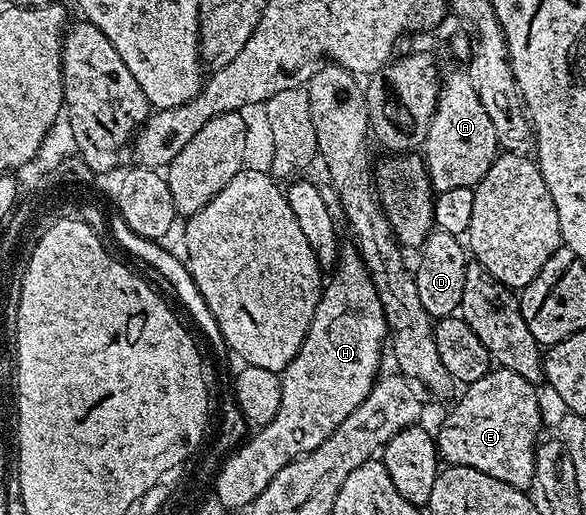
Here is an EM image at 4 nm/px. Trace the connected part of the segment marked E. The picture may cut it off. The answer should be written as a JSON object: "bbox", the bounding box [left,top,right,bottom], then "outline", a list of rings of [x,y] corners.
{"bbox":[436,368,542,490],"outline":[[[494,368],[480,380],[469,383],[465,390],[466,395],[451,408],[442,427],[436,430],[439,459],[452,466],[476,468],[488,476],[496,476],[496,480],[504,480],[504,484],[515,486],[517,490],[526,490],[534,481],[535,447],[540,442],[538,429],[542,426],[542,410],[538,407],[535,383],[524,380],[524,376],[511,370]]]}

